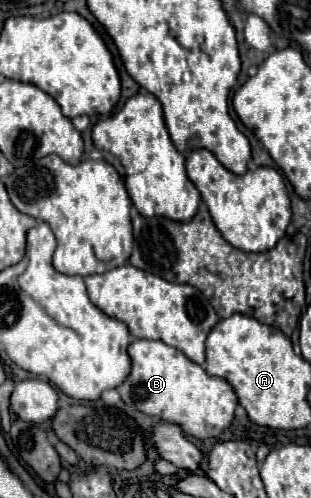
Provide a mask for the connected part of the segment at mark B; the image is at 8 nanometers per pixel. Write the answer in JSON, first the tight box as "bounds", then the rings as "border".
{"bounds":[118,340,238,438],"border":[[[134,340],[128,348],[132,372],[118,386],[122,400],[134,404],[140,412],[178,424],[188,436],[212,438],[226,430],[234,420],[238,404],[234,388],[218,376],[210,376],[200,364],[188,360],[180,350],[160,340]]]}

